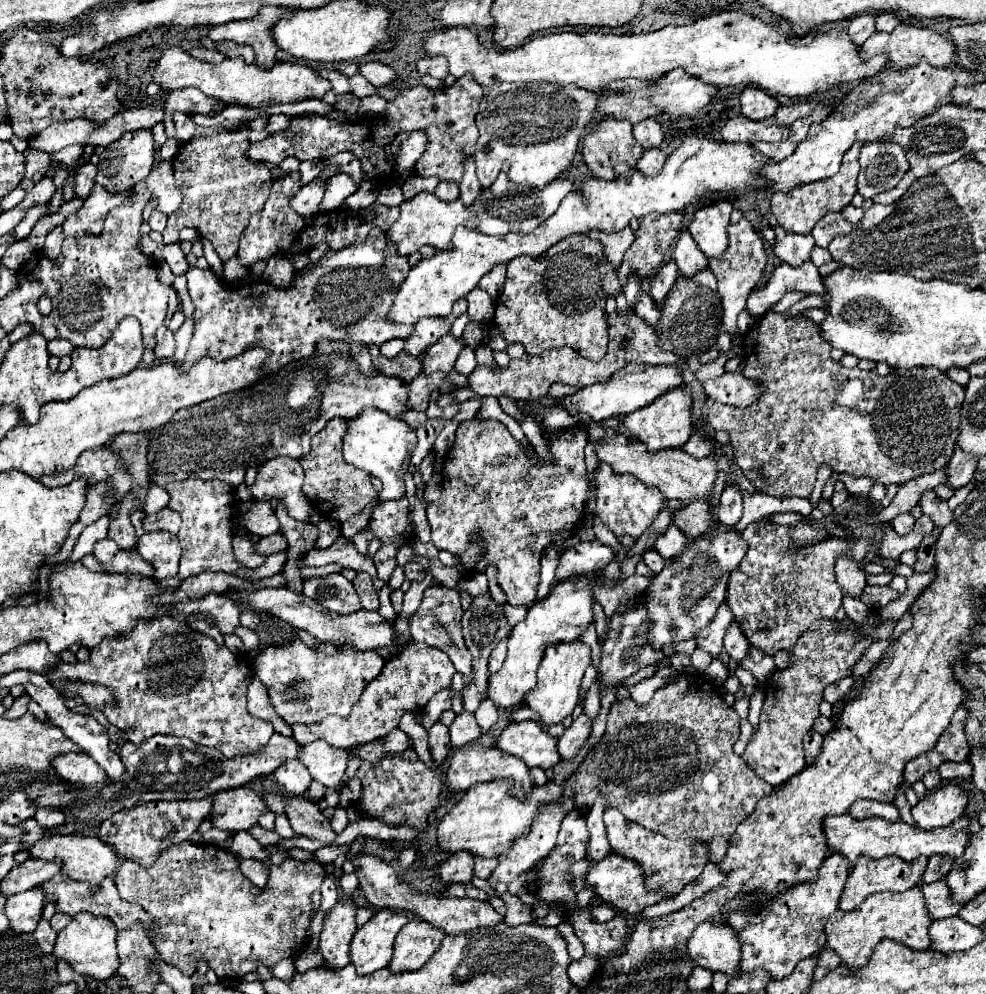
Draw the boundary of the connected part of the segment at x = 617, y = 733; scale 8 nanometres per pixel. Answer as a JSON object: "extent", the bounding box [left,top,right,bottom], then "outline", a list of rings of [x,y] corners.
{"extent":[568,674,774,864],"outline":[[[680,674],[674,682],[670,682],[668,686],[656,690],[654,698],[646,704],[646,706],[638,706],[634,700],[626,700],[626,704],[618,704],[614,702],[612,708],[610,708],[610,714],[608,714],[608,726],[606,726],[606,732],[602,736],[602,740],[596,744],[596,748],[590,752],[590,758],[586,758],[568,778],[570,786],[574,788],[576,792],[576,810],[580,812],[588,812],[588,808],[592,808],[592,802],[598,794],[604,794],[606,796],[606,806],[614,806],[618,808],[628,820],[636,822],[636,824],[642,824],[644,828],[648,830],[654,830],[654,832],[660,832],[662,836],[666,838],[674,838],[674,840],[688,840],[688,838],[698,838],[698,840],[704,840],[706,846],[708,846],[708,860],[714,862],[714,864],[720,864],[720,860],[724,860],[726,856],[726,850],[728,850],[728,842],[730,842],[730,836],[736,832],[736,826],[754,812],[756,804],[764,798],[764,796],[770,796],[774,792],[774,788],[770,784],[766,784],[762,778],[758,778],[748,766],[746,762],[736,756],[732,752],[732,746],[734,742],[740,738],[740,718],[738,714],[734,712],[734,708],[730,708],[718,694],[718,690],[706,682],[704,678],[700,676],[688,676],[688,674]]]}

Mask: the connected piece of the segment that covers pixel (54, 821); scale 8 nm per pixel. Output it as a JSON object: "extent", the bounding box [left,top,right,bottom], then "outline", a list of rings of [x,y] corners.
{"extent":[34,808,66,828],"outline":[[[40,808],[35,813],[34,819],[42,826],[55,828],[66,819],[66,815],[61,810],[54,810],[53,808]]]}

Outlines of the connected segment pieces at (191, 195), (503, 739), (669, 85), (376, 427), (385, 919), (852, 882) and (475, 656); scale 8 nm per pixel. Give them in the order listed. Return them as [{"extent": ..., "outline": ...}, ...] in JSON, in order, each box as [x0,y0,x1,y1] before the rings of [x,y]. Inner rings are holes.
[{"extent":[162,126,272,262],"outline":[[[196,126],[196,134],[190,142],[184,142],[176,154],[176,158],[172,160],[174,166],[174,178],[176,184],[184,196],[182,206],[178,212],[168,216],[168,224],[166,230],[162,232],[164,242],[172,244],[178,242],[178,230],[182,228],[196,228],[206,240],[212,242],[214,250],[218,252],[218,256],[222,258],[222,262],[226,262],[228,258],[232,258],[238,250],[238,238],[244,232],[250,216],[254,212],[262,210],[262,204],[268,198],[270,186],[272,186],[272,172],[264,162],[256,162],[248,156],[248,148],[250,148],[250,140],[248,140],[250,128],[242,126],[238,130],[228,130],[228,128],[206,128],[206,126]]]},{"extent":[496,720,560,770],"outline":[[[534,720],[512,722],[502,730],[496,740],[496,748],[520,758],[528,768],[548,770],[560,762],[556,750],[556,738],[548,736]]]},{"extent":[646,70,718,116],"outline":[[[672,70],[658,80],[648,80],[646,84],[650,102],[668,116],[696,114],[718,92],[718,88],[704,84],[694,76],[690,78],[682,70]]]},{"extent":[342,408,416,540],"outline":[[[364,408],[358,414],[358,420],[348,422],[348,434],[344,436],[344,460],[364,472],[370,472],[382,482],[382,492],[374,504],[370,504],[370,512],[364,512],[362,516],[354,516],[354,520],[346,520],[342,524],[342,536],[346,540],[352,540],[358,530],[368,526],[372,508],[378,502],[384,500],[396,500],[398,496],[404,494],[404,470],[408,470],[410,456],[416,448],[416,432],[404,422],[404,420],[394,420],[390,414],[378,410],[378,408]]]},{"extent":[350,910,406,974],"outline":[[[380,910],[356,930],[350,944],[350,958],[358,974],[374,974],[390,962],[392,942],[406,922],[404,912]]]},{"extent":[840,856,928,912],"outline":[[[868,856],[858,858],[854,868],[850,870],[850,876],[848,876],[842,900],[840,900],[840,910],[852,912],[874,892],[888,892],[888,890],[890,892],[906,892],[906,890],[918,886],[922,882],[922,872],[924,872],[926,864],[928,864],[928,858],[922,858],[922,856],[918,860],[912,860],[912,862],[906,862],[898,856],[884,856],[878,860],[868,858]]]},{"extent":[462,594,512,712],"outline":[[[482,594],[476,596],[468,608],[468,612],[464,612],[462,616],[462,636],[464,642],[472,654],[472,680],[470,684],[464,684],[462,688],[462,698],[464,698],[464,712],[476,712],[480,702],[484,700],[484,690],[488,684],[488,656],[492,652],[492,648],[496,646],[498,640],[504,640],[510,634],[512,626],[504,620],[502,616],[502,606],[498,606],[490,594]]]}]

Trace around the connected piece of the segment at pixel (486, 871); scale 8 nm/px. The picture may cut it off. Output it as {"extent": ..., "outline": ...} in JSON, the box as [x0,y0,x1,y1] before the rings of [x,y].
{"extent":[474,858,498,880],"outline":[[[474,858],[474,862],[476,862],[474,874],[476,874],[478,878],[482,878],[482,880],[488,880],[488,876],[490,876],[492,870],[494,870],[494,864],[498,864],[496,858],[486,858],[486,860],[482,860],[482,858]]]}

